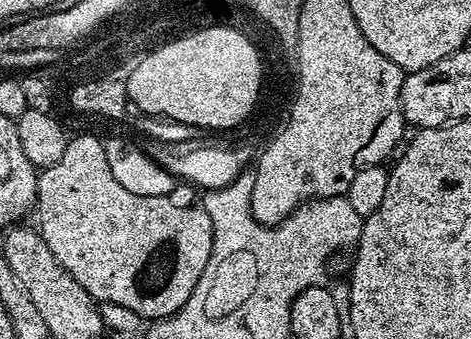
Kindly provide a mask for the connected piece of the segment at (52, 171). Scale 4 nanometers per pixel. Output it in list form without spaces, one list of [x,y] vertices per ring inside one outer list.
[[[79,134],[76,138],[74,135],[68,141],[61,160],[57,160],[57,164],[41,171],[38,175],[39,225],[37,225],[37,230],[45,240],[49,252],[53,252],[53,256],[61,264],[61,268],[65,268],[65,272],[69,272],[73,276],[73,280],[77,280],[77,284],[81,284],[81,288],[85,288],[85,292],[89,292],[96,303],[111,302],[114,306],[125,308],[132,315],[140,314],[141,317],[147,318],[146,320],[169,318],[187,303],[193,288],[197,288],[197,280],[201,280],[201,272],[205,272],[205,264],[209,264],[209,256],[213,252],[213,224],[209,220],[209,212],[199,204],[182,206],[181,203],[174,202],[175,198],[171,196],[135,196],[130,193],[113,178],[109,164],[106,163],[106,154],[103,148],[104,143],[100,139],[95,139],[91,134]]]

